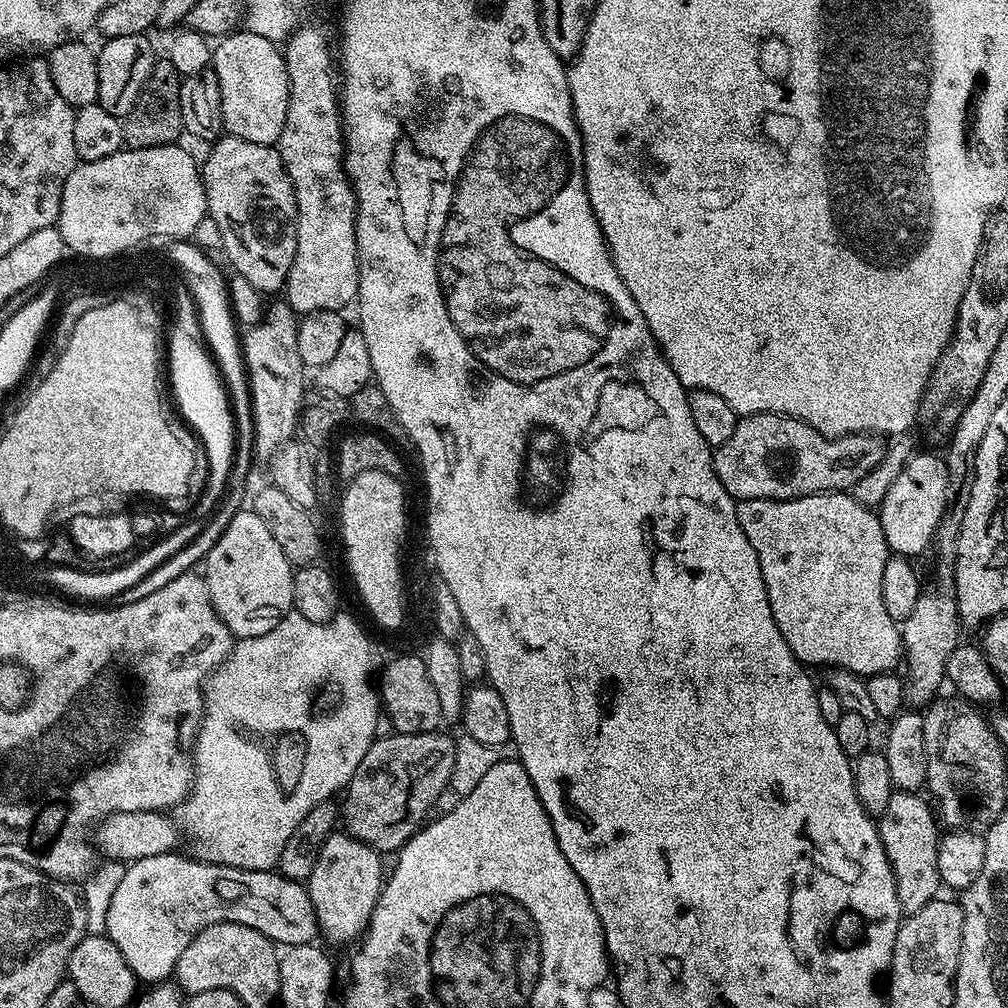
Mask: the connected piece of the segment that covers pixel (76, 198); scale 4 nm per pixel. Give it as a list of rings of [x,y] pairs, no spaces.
[[[179,143],[149,148],[129,148],[106,158],[77,163],[62,190],[62,206],[58,227],[69,253],[104,256],[104,252],[122,253],[140,246],[151,236],[168,236],[183,240],[196,235],[198,222],[208,215],[206,190],[201,165]]]

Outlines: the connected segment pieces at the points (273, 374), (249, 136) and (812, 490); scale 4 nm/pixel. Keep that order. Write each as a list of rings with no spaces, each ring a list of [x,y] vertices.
[[[280,298],[277,304],[269,303],[259,324],[251,325],[242,336],[244,366],[248,369],[248,387],[252,398],[254,456],[257,461],[271,461],[274,453],[298,432],[301,411],[306,404],[306,369],[302,358],[298,358],[297,323],[297,313],[292,311],[287,299]]]
[[[247,30],[229,32],[217,44],[211,53],[210,68],[218,77],[222,98],[223,131],[230,136],[246,138],[246,142],[275,145],[282,134],[282,126],[286,126],[288,109],[288,71],[281,45],[270,38],[262,38],[262,34],[254,34]]]
[[[763,412],[757,416],[743,417],[737,423],[730,439],[713,451],[712,468],[718,474],[722,486],[737,501],[793,500],[803,496],[817,496],[819,492],[850,490],[862,478],[866,478],[874,466],[882,462],[885,451],[885,441],[875,434],[829,438],[800,420]]]

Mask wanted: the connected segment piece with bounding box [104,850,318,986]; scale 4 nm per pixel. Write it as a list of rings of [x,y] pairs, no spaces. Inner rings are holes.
[[[173,850],[171,852],[163,852],[162,854],[154,854],[150,858],[138,858],[131,861],[124,869],[122,882],[118,882],[118,890],[114,890],[114,898],[110,898],[110,910],[106,910],[104,932],[108,939],[114,942],[114,946],[118,946],[118,950],[122,950],[122,958],[126,958],[126,966],[130,966],[130,970],[135,974],[137,981],[144,983],[145,980],[148,986],[155,985],[157,982],[167,981],[176,971],[176,963],[178,958],[182,958],[182,950],[186,950],[186,946],[190,946],[190,942],[194,937],[202,930],[206,930],[206,926],[214,926],[222,922],[234,922],[242,926],[250,926],[254,930],[258,930],[258,934],[262,934],[267,940],[272,941],[277,946],[313,943],[315,936],[312,935],[317,935],[318,932],[316,911],[308,897],[307,887],[301,881],[287,880],[285,876],[281,876],[279,871],[276,870],[259,872],[258,870],[246,870],[245,868],[235,868],[225,864],[209,864],[206,860],[193,858],[191,855],[188,855],[189,857],[179,856],[178,853],[179,851]]]

